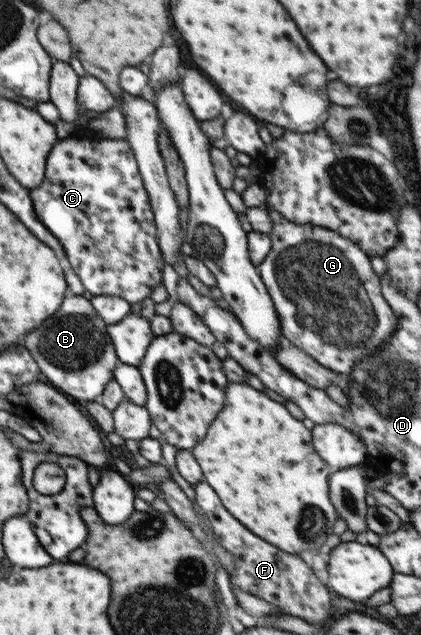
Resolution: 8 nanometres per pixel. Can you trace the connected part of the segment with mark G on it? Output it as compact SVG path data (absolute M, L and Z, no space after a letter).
M267 210L267 212L269 212L269 216L272 218L274 224L274 229L268 234L272 247L266 259L257 266L257 270L259 271L260 278L262 278L262 282L266 286L266 290L268 290L268 294L270 294L270 298L272 298L272 302L274 302L282 337L288 340L290 344L303 350L308 356L314 358L324 368L333 370L336 373L346 374L346 377L348 377L352 373L352 369L356 367L356 363L362 361L362 358L368 356L368 354L372 354L376 350L376 346L384 346L386 341L390 341L392 333L397 328L396 314L394 314L394 310L390 308L390 305L386 302L386 298L384 298L384 294L382 294L380 276L372 269L371 258L354 244L352 240L344 238L344 236L340 236L340 234L334 231L322 229L321 227L293 224L285 220L281 215L278 215L275 211Z

